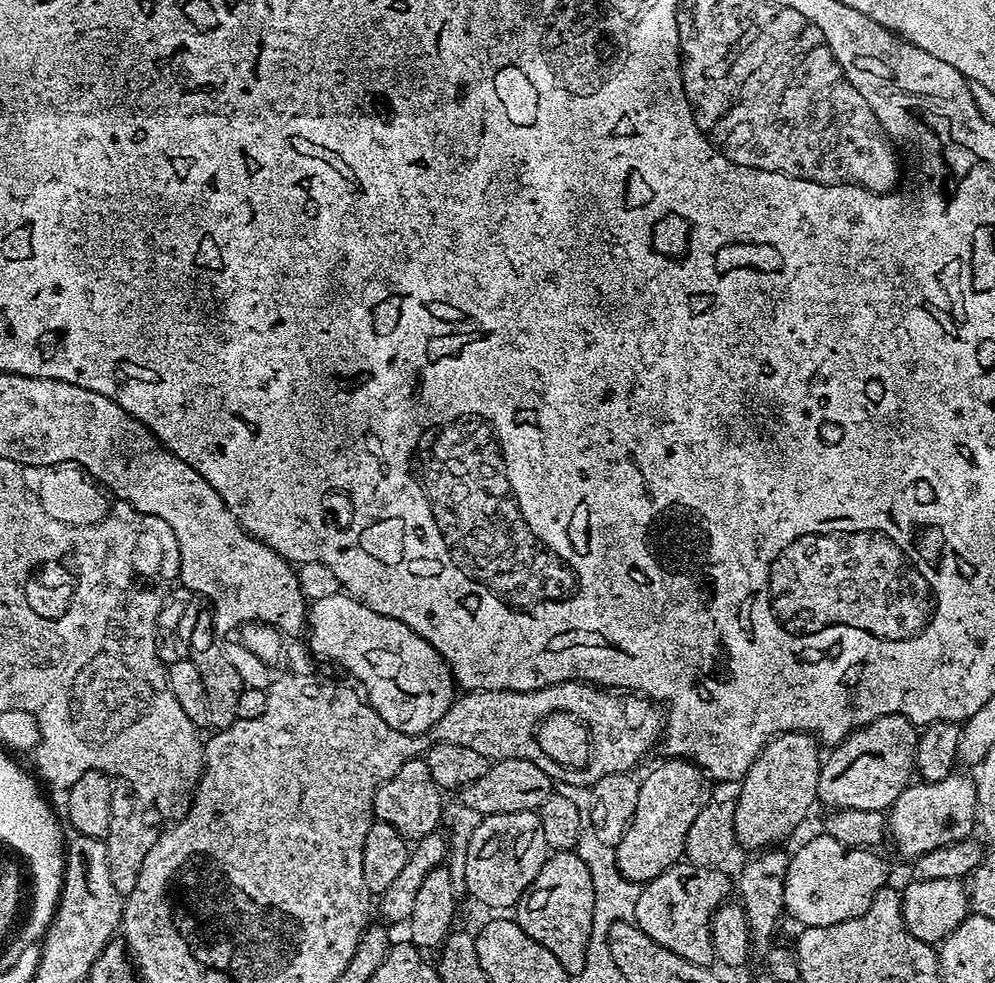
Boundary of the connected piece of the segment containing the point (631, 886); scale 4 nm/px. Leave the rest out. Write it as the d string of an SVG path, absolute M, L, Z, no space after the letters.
M560 783L556 786L557 793L574 802L574 806L579 808L579 818L581 819L581 833L579 844L575 851L582 858L582 862L589 867L590 876L594 885L594 922L591 923L590 943L587 947L589 952L592 948L604 948L604 952L610 952L608 932L615 923L630 922L635 919L638 902L638 894L641 885L628 880L618 870L616 853L613 847L608 846L598 840L591 824L590 798L587 787L574 786L570 783Z

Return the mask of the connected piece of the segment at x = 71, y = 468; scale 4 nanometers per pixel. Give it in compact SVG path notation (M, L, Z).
M19 464L19 470L26 486L34 493L37 504L46 512L48 520L56 523L68 532L80 532L80 522L88 528L102 528L110 518L114 518L116 499L103 487L97 486L86 475L83 468L76 464L47 464L46 466L26 466Z

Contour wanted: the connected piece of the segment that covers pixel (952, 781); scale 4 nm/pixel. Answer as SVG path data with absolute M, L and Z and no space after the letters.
M953 774L935 782L912 782L904 790L904 812L893 811L890 832L896 835L900 852L909 858L924 856L935 848L958 844L973 835L972 827L978 824L978 784L968 776Z

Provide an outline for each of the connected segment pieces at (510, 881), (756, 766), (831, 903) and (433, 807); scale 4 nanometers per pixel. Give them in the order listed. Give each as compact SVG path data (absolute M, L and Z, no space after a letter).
M515 812L485 816L466 850L467 895L488 908L515 909L522 894L538 878L538 870L547 862L550 849L542 834L536 812Z
M781 732L769 740L768 745L760 751L758 758L750 766L739 785L740 797L735 797L736 805L736 842L741 849L768 850L779 845L804 819L808 811L818 800L820 790L820 769L822 767L821 745L807 732Z
M823 834L808 840L795 853L791 853L788 873L785 876L783 911L804 928L834 926L850 918L858 918L871 906L878 890L889 883L888 868L876 857L875 851L866 848L846 848L842 842Z
M424 758L408 760L394 778L381 784L374 794L372 815L379 823L394 826L409 842L421 840L441 827L440 811L442 790L431 777L430 768Z

